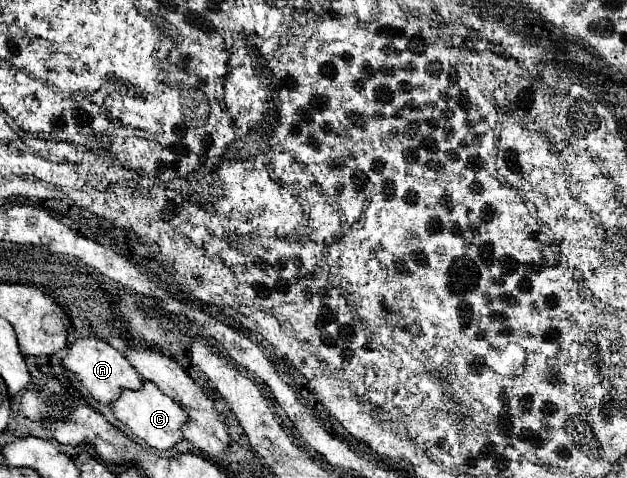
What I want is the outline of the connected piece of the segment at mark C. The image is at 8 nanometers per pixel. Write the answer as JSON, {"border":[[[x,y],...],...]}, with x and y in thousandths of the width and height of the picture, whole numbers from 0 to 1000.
{"border":[[[230,797],[223,814],[198,814],[188,835],[175,843],[182,872],[198,885],[217,914],[236,927],[236,935],[249,944],[262,944],[278,935],[290,918],[290,881],[297,877],[297,864],[284,843],[278,843],[268,826],[262,826],[242,797]]]}

